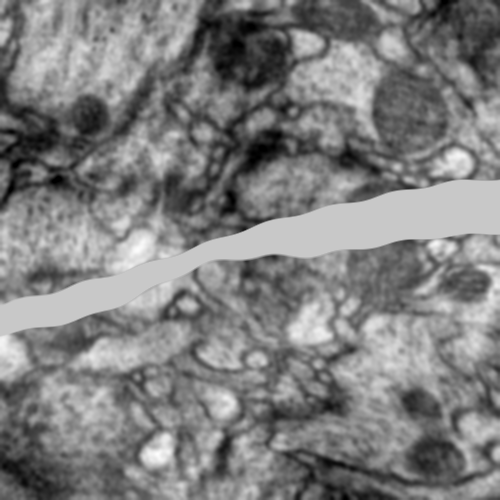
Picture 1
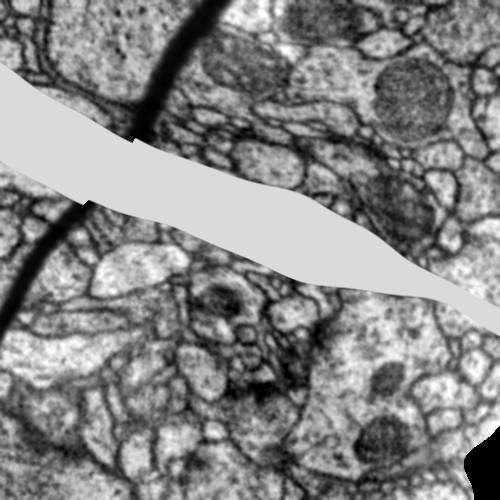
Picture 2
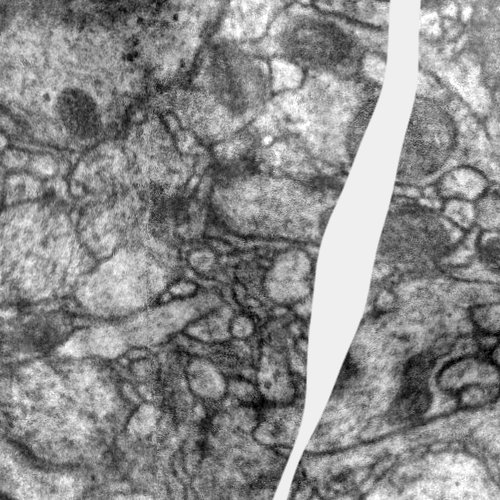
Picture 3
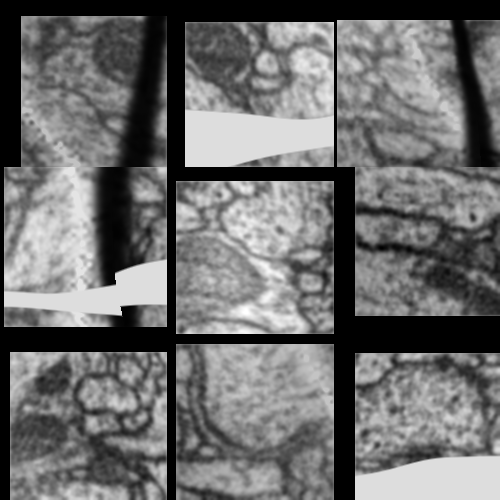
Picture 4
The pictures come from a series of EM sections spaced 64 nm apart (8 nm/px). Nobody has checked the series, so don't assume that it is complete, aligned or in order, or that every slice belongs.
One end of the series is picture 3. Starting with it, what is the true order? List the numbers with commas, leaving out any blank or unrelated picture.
3, 1, 2, 4

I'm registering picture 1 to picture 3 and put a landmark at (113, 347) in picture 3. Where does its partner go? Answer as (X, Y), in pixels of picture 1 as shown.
(129, 360)

